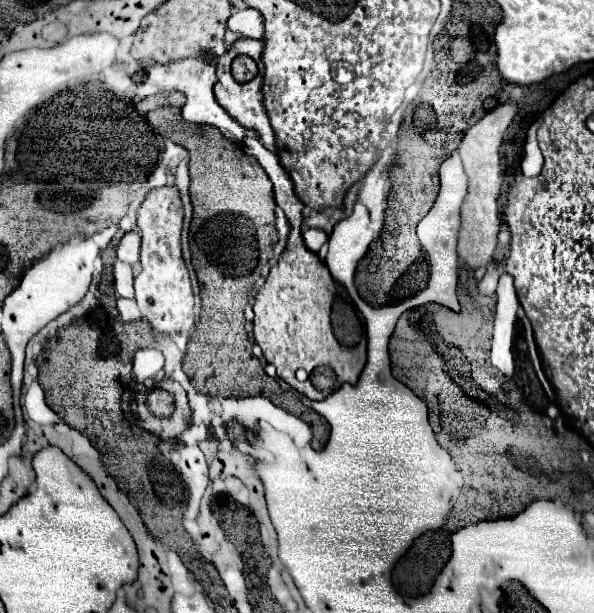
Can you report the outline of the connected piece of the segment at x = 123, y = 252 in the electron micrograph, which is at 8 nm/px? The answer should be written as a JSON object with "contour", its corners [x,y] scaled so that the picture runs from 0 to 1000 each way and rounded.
{"contour":[[[212,380],[199,400],[199,423],[226,432],[236,416],[236,383],[232,380]]]}

